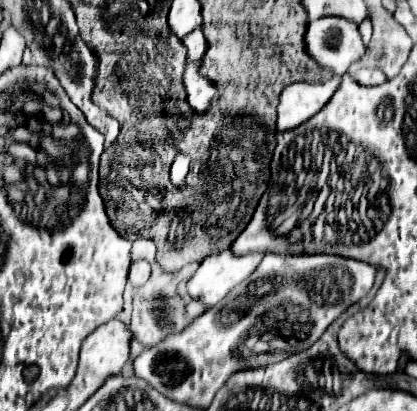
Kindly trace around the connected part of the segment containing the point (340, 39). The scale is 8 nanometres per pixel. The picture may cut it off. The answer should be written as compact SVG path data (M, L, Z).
M325 17L309 23L305 35L307 51L323 67L333 69L335 75L347 73L349 65L361 59L367 51L359 29L337 17Z

